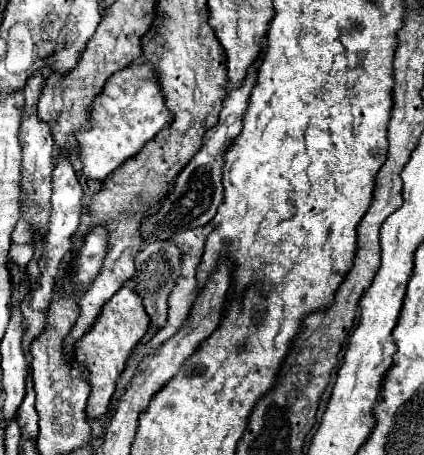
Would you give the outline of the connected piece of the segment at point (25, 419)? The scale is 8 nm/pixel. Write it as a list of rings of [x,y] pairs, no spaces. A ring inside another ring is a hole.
[[[28,376],[28,390],[26,390],[26,398],[18,408],[18,424],[22,428],[22,438],[24,434],[38,434],[38,414],[34,410],[34,388]]]

